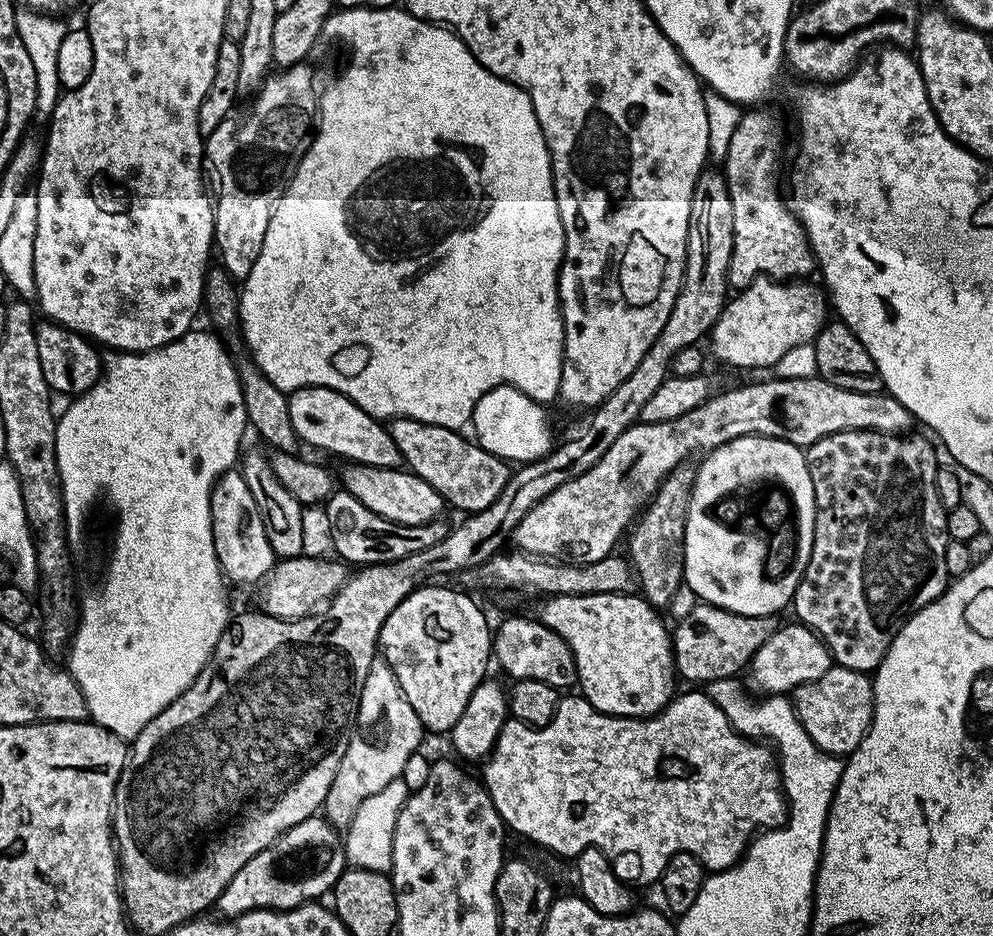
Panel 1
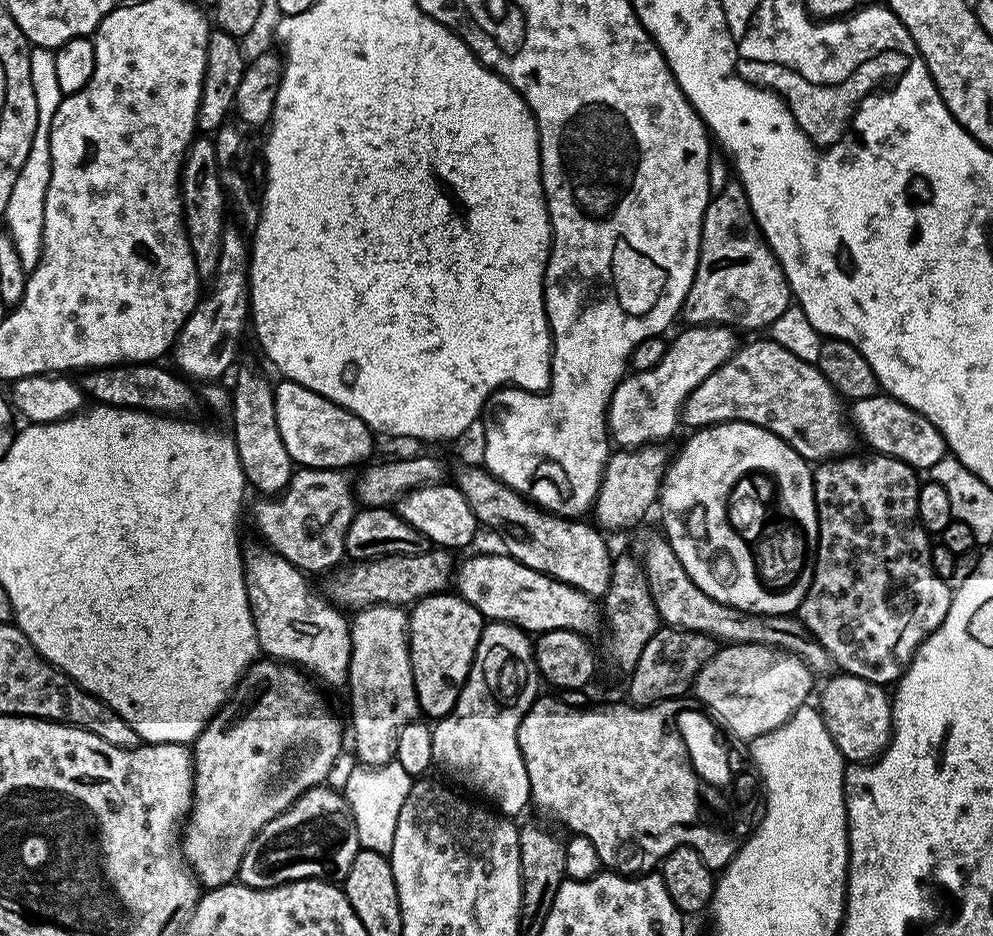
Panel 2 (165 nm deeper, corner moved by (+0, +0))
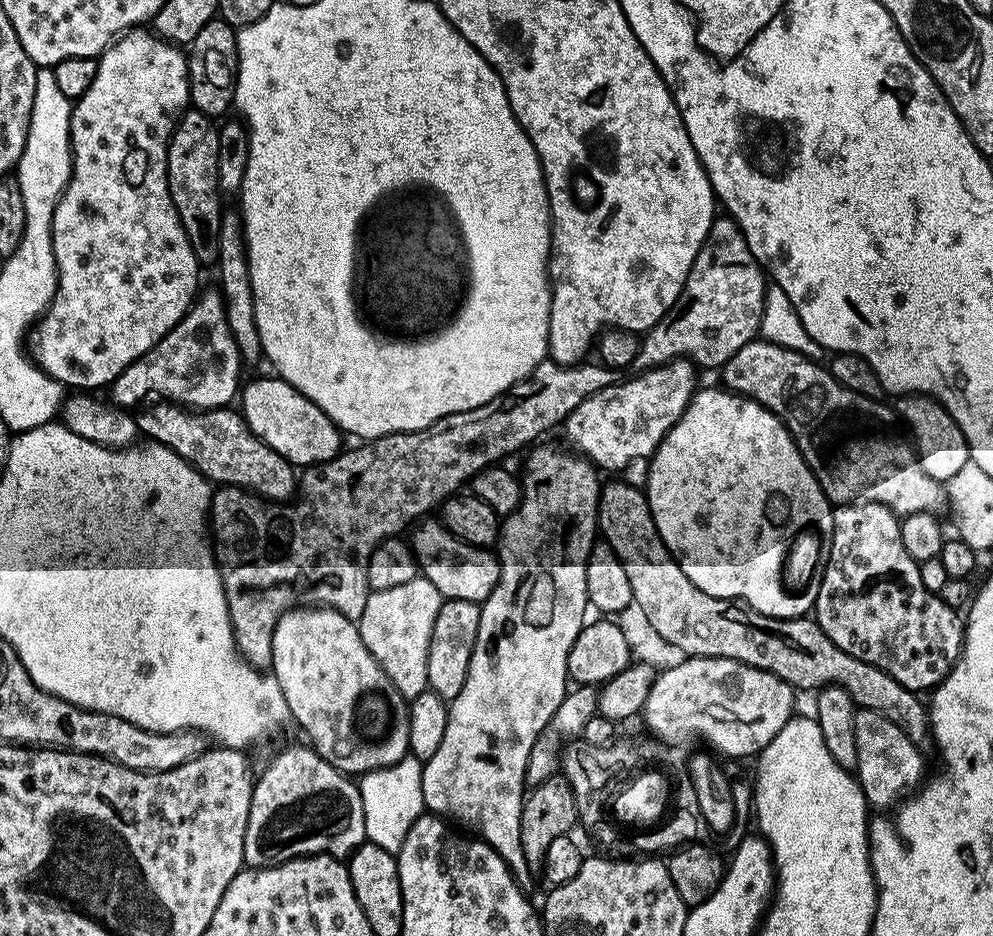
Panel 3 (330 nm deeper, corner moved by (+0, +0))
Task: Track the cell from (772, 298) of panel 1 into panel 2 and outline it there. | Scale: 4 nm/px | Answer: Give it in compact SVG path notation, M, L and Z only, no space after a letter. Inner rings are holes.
M698 324L685 327L685 329L685 332L678 333L674 338L671 337L666 354L662 358L662 362L658 362L658 366L654 366L650 370L625 375L614 390L612 401L608 407L608 430L611 439L615 443L617 440L620 443L617 445L621 449L643 448L645 444L664 442L664 439L675 430L676 424L678 428L681 423L684 403L694 390L694 386L698 386L698 382L710 378L710 374L714 374L714 370L718 370L718 366L722 366L722 362L726 362L736 353L737 333L725 325Z

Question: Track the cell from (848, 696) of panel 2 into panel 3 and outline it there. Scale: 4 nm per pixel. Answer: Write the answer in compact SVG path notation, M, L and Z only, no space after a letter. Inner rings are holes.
M859 709L854 718L854 738L858 742L858 766L854 775L860 781L860 789L864 791L864 799L873 809L888 807L891 809L901 797L911 793L925 779L925 757L920 749L914 746L914 742L910 742L910 738L906 738L906 734L902 734L902 730L898 730L898 726L894 726L894 722L890 722L890 718L878 714L874 710Z

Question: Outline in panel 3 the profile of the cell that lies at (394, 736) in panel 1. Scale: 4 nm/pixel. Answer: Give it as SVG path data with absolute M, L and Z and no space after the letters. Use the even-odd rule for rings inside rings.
M417 574L410 578L410 582L402 582L402 586L369 591L366 610L362 610L360 615L358 627L366 650L370 650L374 662L378 662L390 682L394 682L396 689L409 702L418 698L418 694L429 691L430 638L434 634L438 610L444 601L438 586L434 586L430 578Z

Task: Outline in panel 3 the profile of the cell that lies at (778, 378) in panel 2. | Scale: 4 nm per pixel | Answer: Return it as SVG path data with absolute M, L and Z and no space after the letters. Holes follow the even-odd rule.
M757 338L742 346L734 358L724 363L722 375L722 384L727 391L758 401L787 426L806 466L820 483L824 497L833 505L881 504L901 518L919 512L939 513L940 507L945 507L945 485L926 474L915 443L902 427L897 413L880 400L871 400L862 394L854 394L854 390L843 388L823 363Z

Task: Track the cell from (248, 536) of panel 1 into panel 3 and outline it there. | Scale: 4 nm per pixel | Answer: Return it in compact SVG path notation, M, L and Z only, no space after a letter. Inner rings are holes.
M301 606L292 608L286 614L282 614L278 618L278 622L272 631L272 663L270 665L271 675L275 676L278 686L282 686L282 694L286 694L286 706L290 706L290 714L293 721L309 736L311 747L316 749L318 755L326 762L330 762L340 772L345 774L363 774L365 772L373 772L379 768L386 766L394 766L394 762L398 762L402 757L409 755L408 743L410 742L410 718L408 717L409 701L405 700L402 693L396 689L394 682L390 682L390 678L378 666L378 662L374 662L374 658L370 654L370 650L366 650L366 646L360 637L359 627L353 621L348 620L340 612L335 612L333 608L322 608L319 606Z

